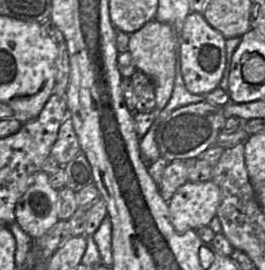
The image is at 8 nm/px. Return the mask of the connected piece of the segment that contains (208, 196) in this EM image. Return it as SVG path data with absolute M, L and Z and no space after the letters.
M212 181L181 185L168 202L171 223L177 232L208 226L216 215L221 192Z

